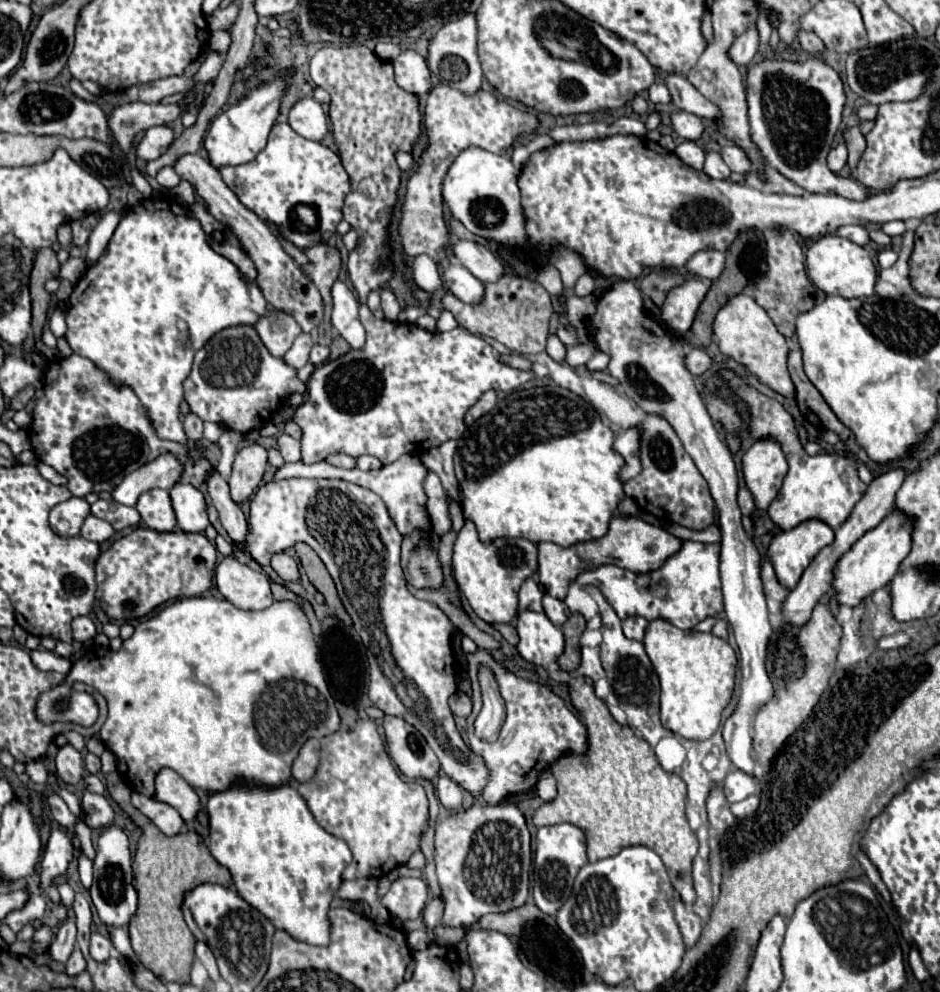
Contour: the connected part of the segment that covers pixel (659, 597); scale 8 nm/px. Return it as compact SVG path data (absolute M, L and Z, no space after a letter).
M683 542L681 550L673 554L659 570L635 574L615 564L601 564L593 570L583 570L573 580L573 584L597 586L621 620L625 620L627 616L643 616L647 620L663 618L681 630L689 630L707 616L717 616L719 612L723 612L719 552L719 542Z

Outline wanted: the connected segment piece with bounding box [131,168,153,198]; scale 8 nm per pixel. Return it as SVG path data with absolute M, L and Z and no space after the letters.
M131 168L131 176L133 176L133 186L145 196L145 198L149 198L149 196L153 196L153 188L149 186L149 182L145 180L145 176L143 174L139 174L137 170L133 170Z

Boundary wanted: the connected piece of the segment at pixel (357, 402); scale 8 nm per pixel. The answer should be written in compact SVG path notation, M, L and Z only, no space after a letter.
M367 306L359 308L359 320L365 326L367 340L359 350L349 350L337 360L329 360L315 368L307 382L307 400L295 410L293 422L303 428L303 462L313 464L325 460L329 454L361 454L377 456L383 464L395 462L399 456L415 454L441 446L465 432L463 416L487 390L513 392L531 378L531 372L513 370L497 360L493 348L469 330L457 326L451 332L429 332L417 324L401 324L391 320L377 320Z

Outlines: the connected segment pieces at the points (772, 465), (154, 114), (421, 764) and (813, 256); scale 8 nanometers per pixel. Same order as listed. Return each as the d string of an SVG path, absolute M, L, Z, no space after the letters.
M773 440L755 442L741 458L745 484L755 500L755 510L765 512L779 494L787 474L787 460L781 446Z
M121 104L113 110L109 116L109 128L113 132L113 138L117 142L117 148L127 154L131 148L131 140L137 132L149 130L153 126L163 126L173 122L181 114L179 104Z
M385 716L383 728L389 756L401 774L411 780L433 780L439 774L439 760L419 730L397 716Z
M827 234L813 242L813 246L807 250L807 276L825 294L837 294L843 298L863 298L873 294L877 272L865 248L853 244L847 238Z

